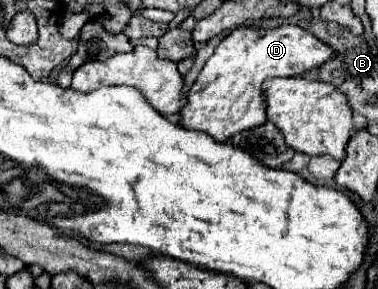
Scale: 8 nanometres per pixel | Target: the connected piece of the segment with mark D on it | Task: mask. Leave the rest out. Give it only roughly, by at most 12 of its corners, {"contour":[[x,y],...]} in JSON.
{"contour":[[297,25],[237,27],[207,59],[185,129],[225,143],[263,125],[261,83],[333,51]]}

